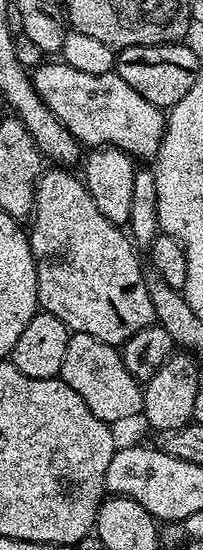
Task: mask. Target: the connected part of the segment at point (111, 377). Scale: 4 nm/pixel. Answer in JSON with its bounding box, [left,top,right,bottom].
[58,331,143,425]

